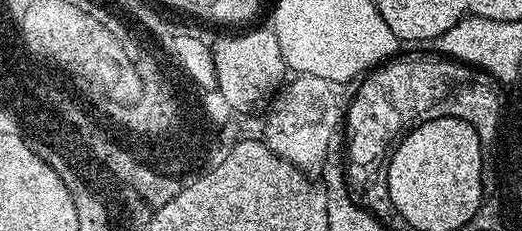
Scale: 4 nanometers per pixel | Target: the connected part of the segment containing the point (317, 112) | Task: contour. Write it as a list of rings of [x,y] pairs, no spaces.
[[[312,74],[294,76],[271,102],[265,117],[263,140],[275,155],[305,173],[318,172],[328,160],[327,153],[341,119],[336,88],[327,79]]]

